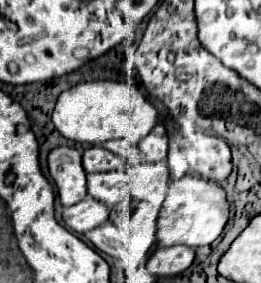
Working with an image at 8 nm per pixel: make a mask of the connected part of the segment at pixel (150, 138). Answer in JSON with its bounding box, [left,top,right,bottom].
[137,124,169,162]

